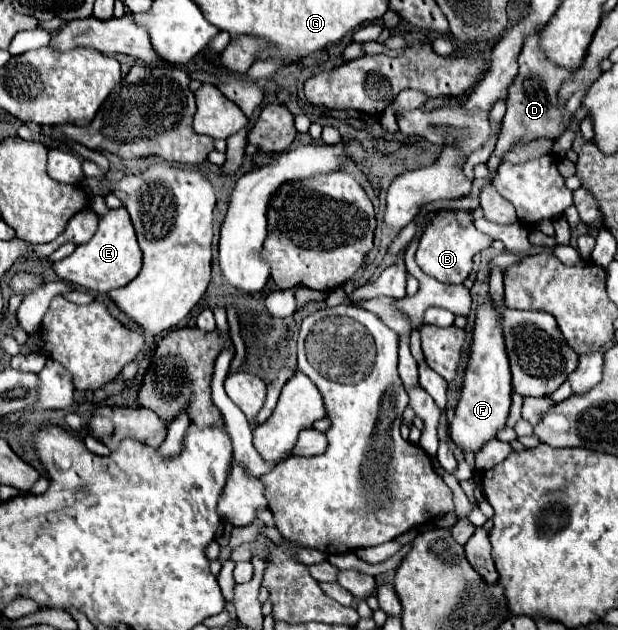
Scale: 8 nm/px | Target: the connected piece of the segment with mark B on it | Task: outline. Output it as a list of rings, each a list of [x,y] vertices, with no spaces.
[[[441,210],[437,212],[437,216],[431,218],[431,222],[427,224],[421,240],[419,240],[419,248],[415,254],[415,262],[417,266],[429,274],[431,278],[445,282],[445,284],[461,284],[469,272],[471,272],[471,260],[477,252],[489,248],[491,238],[483,232],[479,232],[473,226],[471,220],[471,212],[463,212],[463,210]]]

